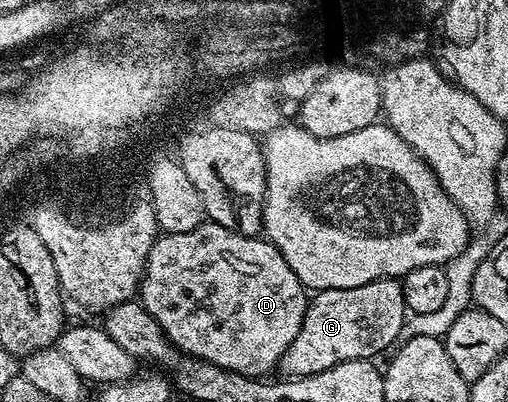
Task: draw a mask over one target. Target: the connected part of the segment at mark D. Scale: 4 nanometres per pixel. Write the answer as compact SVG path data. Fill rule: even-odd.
M207 220L204 221L202 226L193 228L193 232L163 234L156 237L153 248L147 257L147 267L143 269L141 301L143 308L149 311L153 316L153 320L157 320L157 324L163 329L163 334L166 336L167 341L176 350L184 354L190 354L193 358L199 358L202 362L211 362L214 366L220 366L226 370L235 370L238 374L263 376L266 375L263 373L270 366L274 367L278 363L284 351L287 350L291 341L294 340L303 323L303 313L307 311L309 298L305 293L303 283L299 281L299 277L293 272L293 268L289 268L289 264L279 255L278 250L270 242L262 237L247 238L243 234L239 234L235 228L219 226L218 223Z

